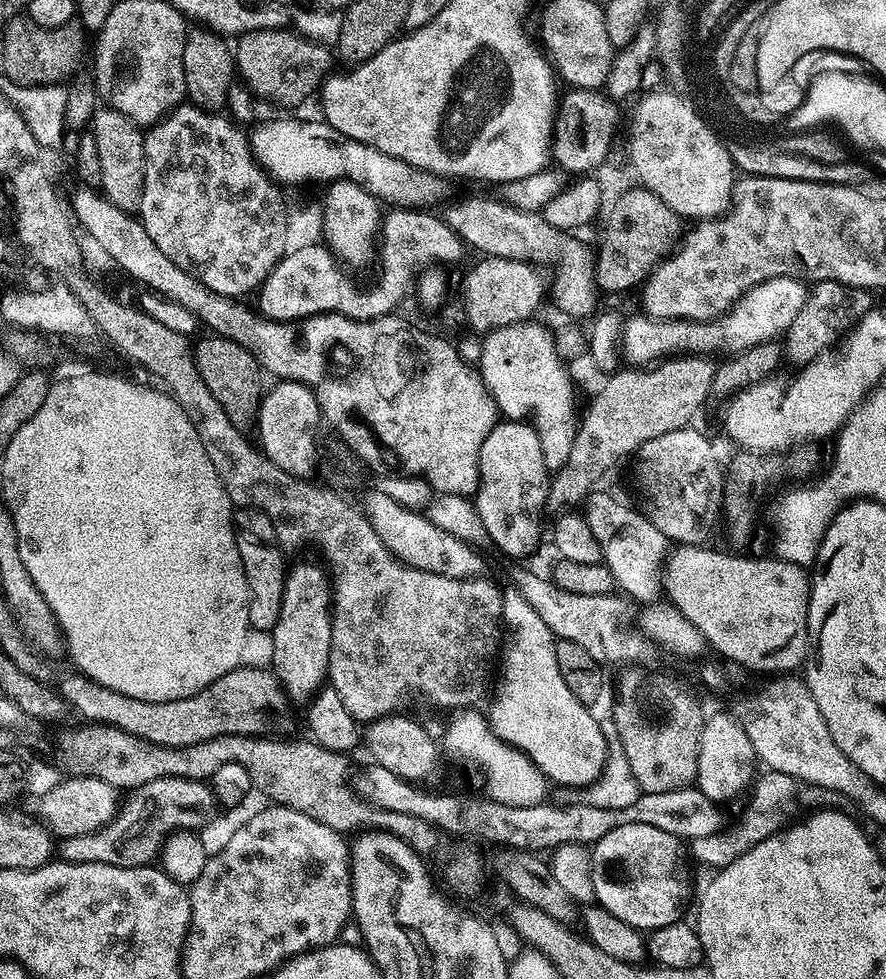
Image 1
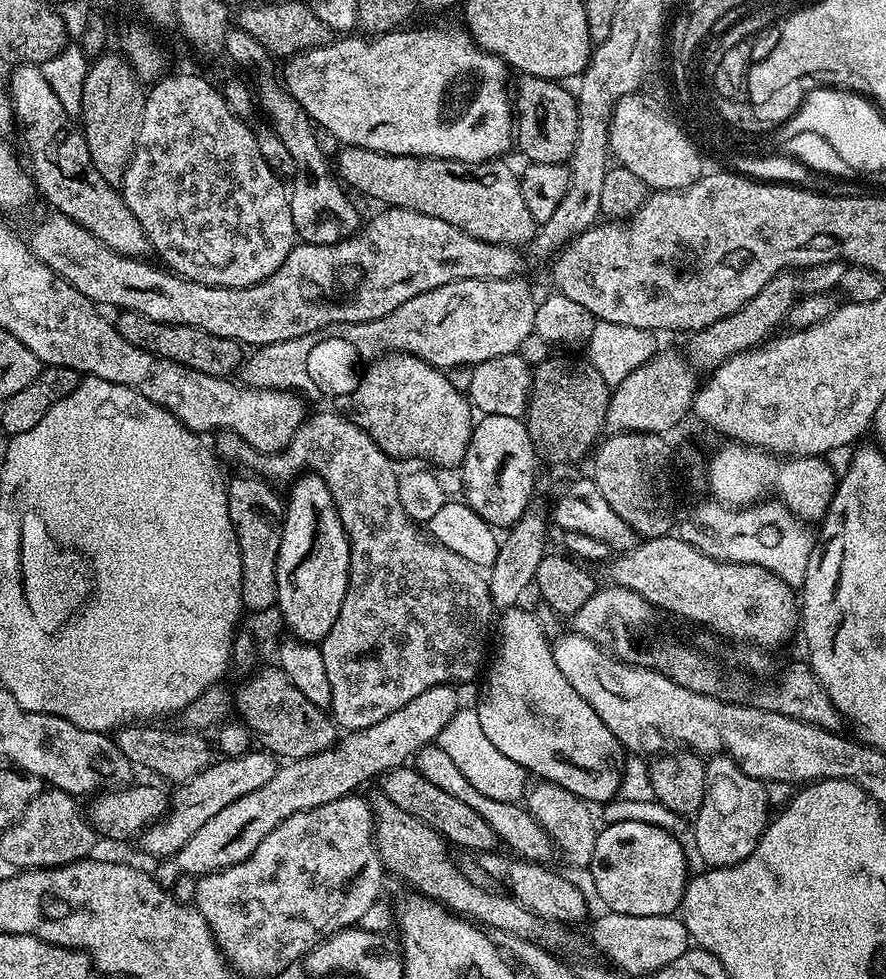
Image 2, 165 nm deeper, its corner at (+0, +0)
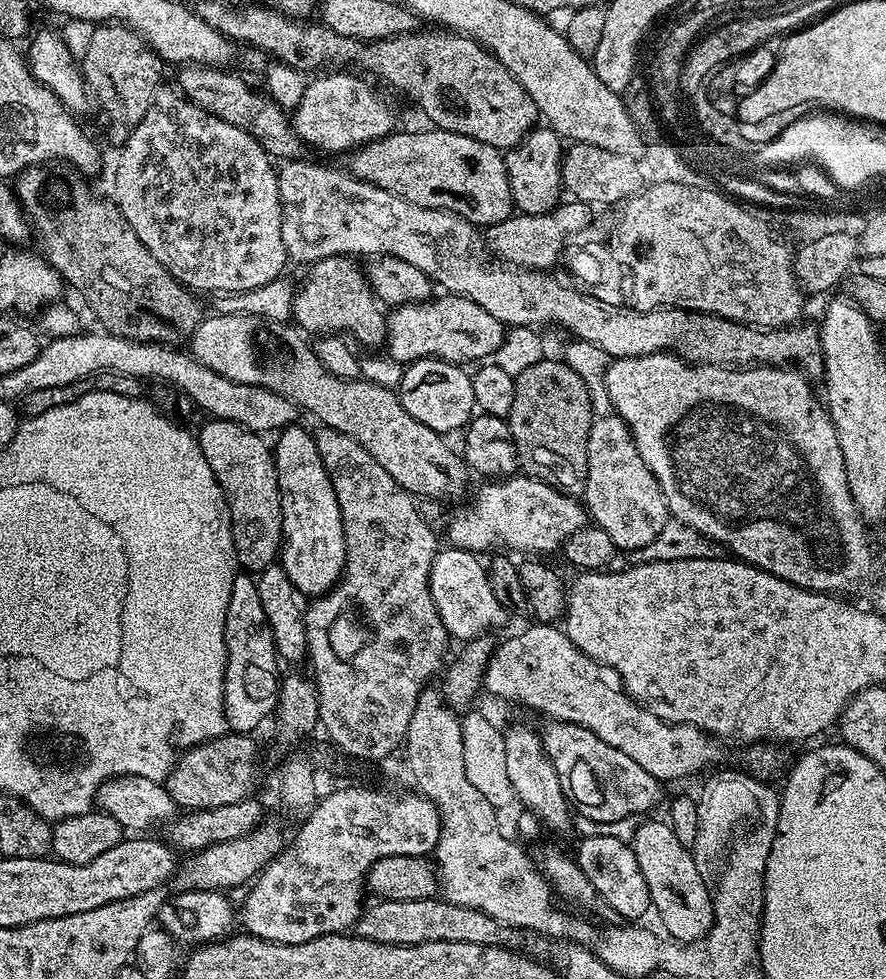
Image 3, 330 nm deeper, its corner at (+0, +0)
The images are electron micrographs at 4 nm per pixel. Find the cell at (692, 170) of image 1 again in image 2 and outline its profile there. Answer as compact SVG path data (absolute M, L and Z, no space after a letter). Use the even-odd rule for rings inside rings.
M633 94L622 98L612 111L612 122L608 126L611 155L620 159L617 160L619 167L630 170L630 174L638 174L638 178L642 178L649 189L674 192L691 187L702 175L701 149L683 127L680 129L674 121L667 120L654 105L647 104L642 97L643 95Z

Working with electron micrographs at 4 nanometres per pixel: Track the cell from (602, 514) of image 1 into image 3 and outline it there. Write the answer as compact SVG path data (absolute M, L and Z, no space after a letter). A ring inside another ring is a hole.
M517 474L481 484L484 485L477 490L476 497L448 520L447 543L451 547L464 548L467 552L477 554L485 554L496 547L509 553L559 553L566 538L585 527L586 509L583 503L559 492L549 483L543 484L540 480L531 480L528 476Z

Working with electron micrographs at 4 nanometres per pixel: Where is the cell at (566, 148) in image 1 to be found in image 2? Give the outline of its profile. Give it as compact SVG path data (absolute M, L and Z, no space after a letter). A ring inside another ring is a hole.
M521 75L519 77L520 81L515 81L514 84L514 140L518 145L518 148L521 148L529 157L527 158L531 163L534 164L563 164L565 161L571 157L572 148L576 145L576 139L580 137L580 105L578 103L577 97L572 96L570 93L564 89L565 85L563 83L547 80L546 78L538 78L537 76L526 76Z

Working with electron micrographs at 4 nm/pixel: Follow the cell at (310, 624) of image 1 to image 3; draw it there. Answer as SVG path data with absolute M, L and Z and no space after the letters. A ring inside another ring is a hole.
M289 426L279 433L274 440L276 457L276 473L278 474L278 490L282 502L282 530L284 539L278 557L283 564L290 582L301 597L315 598L331 592L344 575L344 559L346 558L346 542L342 530L342 514L338 510L338 498L334 494L334 486L326 474L326 466L322 462L322 454L318 454L315 435L299 426Z

